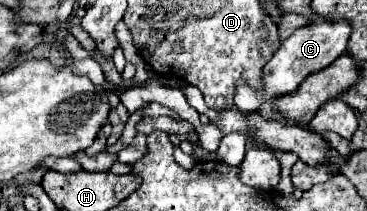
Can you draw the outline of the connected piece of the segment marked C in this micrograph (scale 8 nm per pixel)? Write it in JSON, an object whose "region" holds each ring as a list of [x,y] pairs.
{"region":[[[317,18],[309,26],[295,30],[287,40],[281,42],[281,48],[275,52],[275,56],[271,58],[271,62],[265,64],[261,88],[255,90],[247,82],[243,82],[243,80],[237,82],[237,86],[235,86],[235,98],[233,98],[235,108],[241,114],[251,114],[251,112],[257,112],[263,102],[267,102],[271,98],[285,96],[289,92],[295,92],[299,88],[299,84],[309,74],[327,68],[333,60],[337,60],[347,50],[349,34],[351,34],[351,26],[347,22],[327,22],[323,18]]]}

